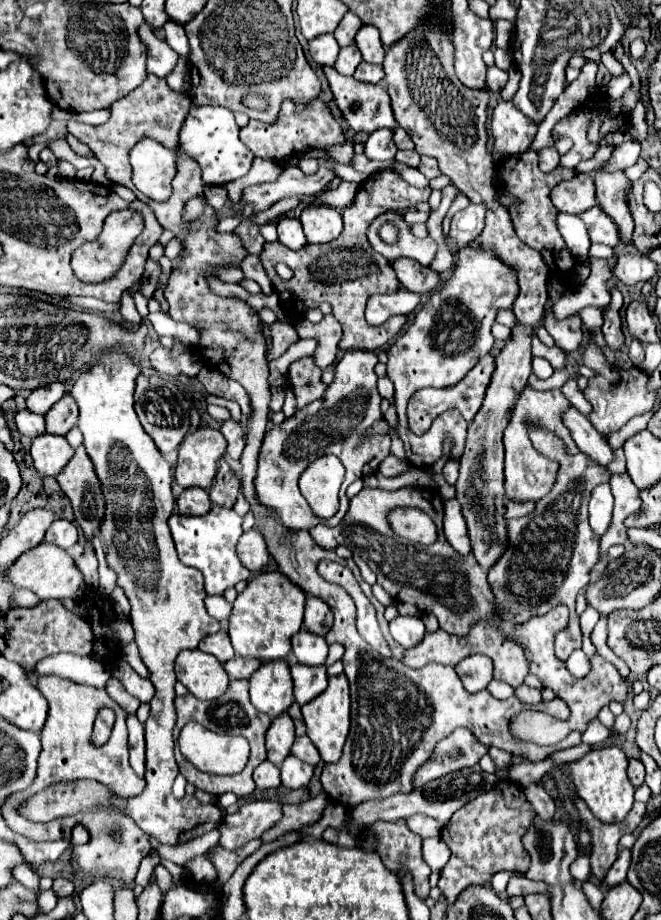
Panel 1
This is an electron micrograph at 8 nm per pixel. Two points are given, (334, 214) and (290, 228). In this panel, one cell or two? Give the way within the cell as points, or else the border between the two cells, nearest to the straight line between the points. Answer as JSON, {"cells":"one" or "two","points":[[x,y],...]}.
{"cells":"two","points":[[298,218],[300,220],[300,223],[302,224],[308,243]]}

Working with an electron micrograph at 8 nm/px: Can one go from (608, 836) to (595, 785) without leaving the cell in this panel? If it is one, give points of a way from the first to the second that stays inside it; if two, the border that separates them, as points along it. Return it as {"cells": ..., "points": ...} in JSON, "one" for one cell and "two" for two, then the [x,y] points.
{"cells":"two","points":[[577,795],[584,800],[589,810],[605,824],[618,824],[626,820],[632,807],[634,807],[634,801]]}

